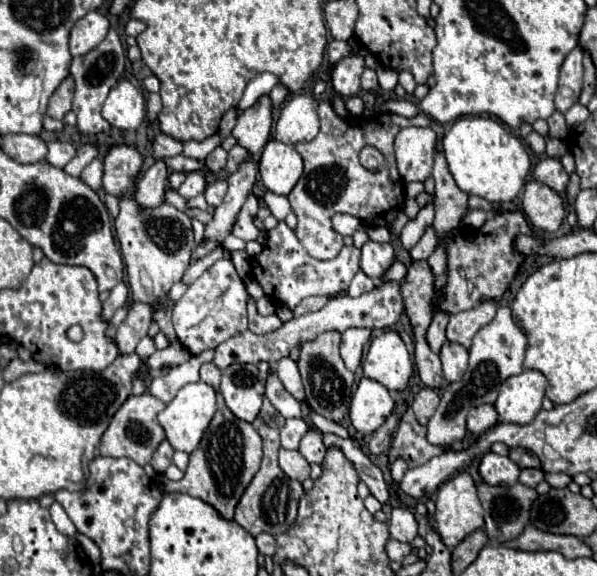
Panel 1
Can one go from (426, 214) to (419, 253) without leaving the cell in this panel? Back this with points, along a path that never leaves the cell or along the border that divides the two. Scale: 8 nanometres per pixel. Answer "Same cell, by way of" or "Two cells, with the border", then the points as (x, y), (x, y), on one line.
Two cells, with the border (409, 251), (421, 240), (425, 230), (433, 227)

